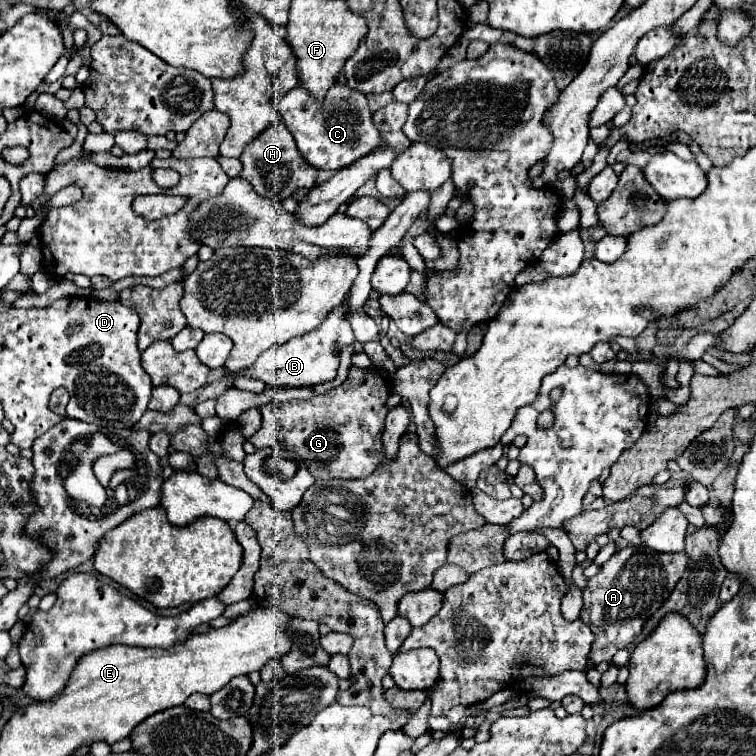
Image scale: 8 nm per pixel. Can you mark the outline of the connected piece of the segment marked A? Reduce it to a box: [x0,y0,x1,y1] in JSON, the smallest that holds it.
[580,547,688,663]

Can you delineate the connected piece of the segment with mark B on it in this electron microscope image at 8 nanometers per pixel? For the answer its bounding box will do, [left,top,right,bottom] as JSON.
[232,303,356,387]

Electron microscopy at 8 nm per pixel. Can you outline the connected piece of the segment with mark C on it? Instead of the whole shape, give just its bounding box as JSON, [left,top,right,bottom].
[280,85,412,171]

